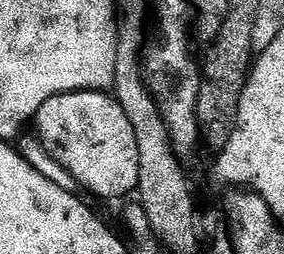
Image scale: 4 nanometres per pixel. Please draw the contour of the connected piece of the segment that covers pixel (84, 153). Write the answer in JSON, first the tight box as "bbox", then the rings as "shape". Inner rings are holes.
{"bbox":[36,92,140,201],"shape":[[[109,92],[61,93],[59,97],[48,99],[48,103],[40,107],[36,124],[36,139],[44,147],[46,154],[56,163],[60,163],[63,169],[67,169],[74,182],[79,186],[83,185],[88,192],[95,193],[106,201],[114,201],[117,197],[126,197],[137,190],[140,179],[140,151],[136,145],[136,135],[132,131],[132,123],[128,123],[128,115],[124,115],[120,103]]]}

